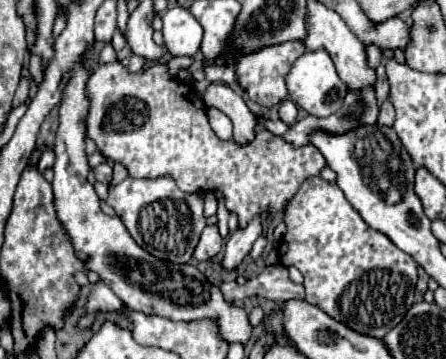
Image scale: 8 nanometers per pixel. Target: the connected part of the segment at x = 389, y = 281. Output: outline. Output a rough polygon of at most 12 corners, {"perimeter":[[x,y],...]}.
{"perimeter":[[308,177],[278,261],[306,301],[382,339],[412,307],[416,261]]}

